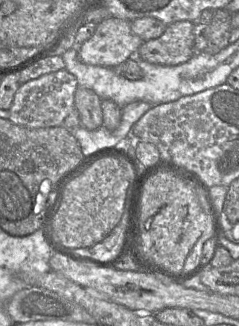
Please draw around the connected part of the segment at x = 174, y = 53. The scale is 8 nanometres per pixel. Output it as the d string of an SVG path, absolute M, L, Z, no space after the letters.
M189 20L167 25L160 37L142 42L138 49L138 58L164 66L187 62L196 53L194 26L195 23Z

